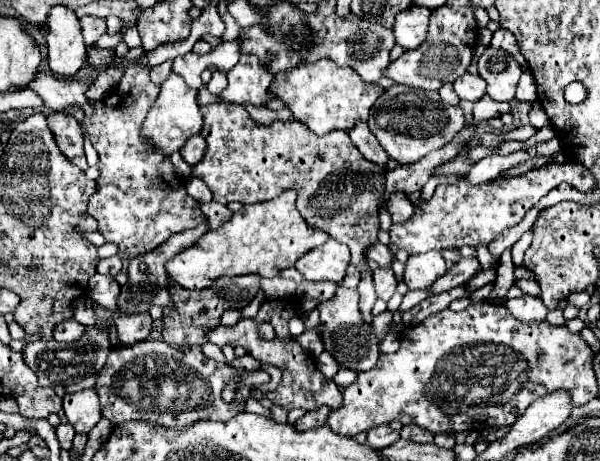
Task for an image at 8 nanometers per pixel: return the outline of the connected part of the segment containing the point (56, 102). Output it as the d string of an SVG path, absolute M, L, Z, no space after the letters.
M129 67L111 95L99 99L95 105L85 97L87 83L75 79L61 81L53 73L37 73L31 89L39 93L53 111L65 111L73 105L81 107L83 133L89 135L91 145L99 155L97 191L91 195L87 213L97 219L99 233L105 241L115 243L119 253L131 257L149 253L171 235L195 229L195 225L207 221L199 203L187 193L183 181L177 177L171 159L159 157L159 153L151 153L151 149L143 145L141 125L159 93L159 87L149 79L149 67Z

